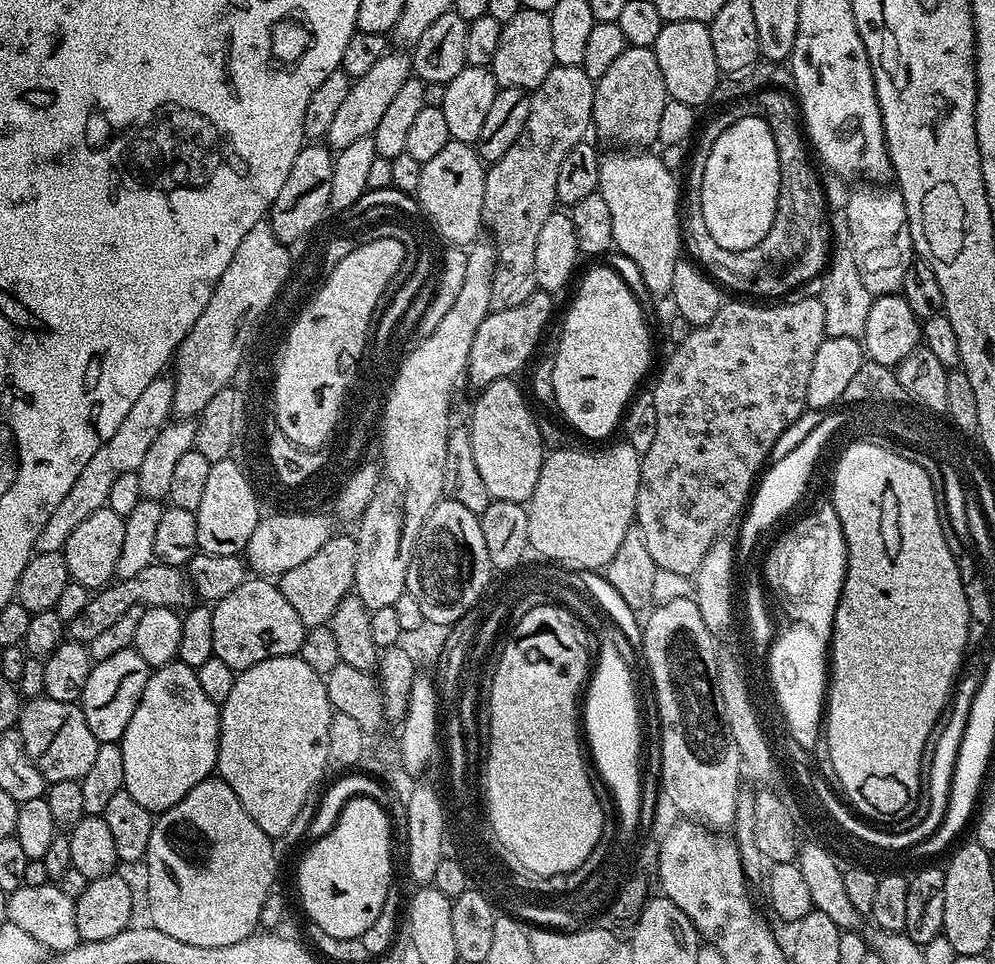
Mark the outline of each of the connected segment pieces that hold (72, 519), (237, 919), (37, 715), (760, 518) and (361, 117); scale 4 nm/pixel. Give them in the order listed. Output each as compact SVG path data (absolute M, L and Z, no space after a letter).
M161 374L156 376L155 380L150 382L144 390L141 397L130 406L129 413L122 418L121 425L114 432L113 437L108 438L106 442L98 448L97 453L89 462L86 462L85 469L78 474L77 481L70 486L70 491L58 502L57 509L46 521L42 534L36 542L36 552L54 553L61 551L66 542L66 538L74 532L83 519L88 518L90 514L101 511L106 505L110 494L110 489L114 486L114 481L122 473L135 472L140 468L142 459L150 450L150 445L160 433L164 425L171 417L173 404L173 384L171 377Z
M209 778L198 782L182 802L178 802L172 808L159 813L155 817L150 834L150 846L146 857L148 864L148 912L152 915L151 927L162 930L162 934L170 934L170 938L178 938L178 942L190 942L190 946L234 946L234 942L242 942L247 936L253 935L260 928L260 915L262 914L262 902L266 902L268 893L273 891L276 880L276 848L273 837L267 836L262 830L258 830L258 822L242 810L242 802L230 790L230 786L219 778Z
M43 694L29 699L21 707L18 730L22 734L26 754L48 782L80 781L86 770L90 770L101 746L94 738L90 726L86 726L86 718L79 703L58 702Z
M842 410L838 414L829 413L796 446L784 456L775 460L765 469L749 501L745 516L741 519L740 536L736 538L737 559L744 562L752 552L761 532L772 527L784 514L788 513L802 498L812 478L814 468L826 444L830 444L837 428L848 424L849 414Z
M392 50L378 62L374 62L374 67L367 74L355 77L346 94L346 102L342 102L342 106L334 113L334 122L330 122L330 130L326 137L327 147L339 150L352 145L358 138L371 136L402 82L406 82L412 75L411 59L407 55L399 56Z

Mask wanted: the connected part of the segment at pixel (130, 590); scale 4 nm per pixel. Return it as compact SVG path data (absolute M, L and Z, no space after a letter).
M153 562L146 566L146 570L134 574L134 578L117 579L107 588L93 591L81 613L67 621L66 636L67 639L76 640L86 646L91 640L98 638L98 634L103 634L110 627L110 622L118 622L118 618L122 618L122 614L126 614L126 610L131 608L187 610L193 607L193 604L194 593L192 583L188 581L187 571L183 567L175 568L169 564Z

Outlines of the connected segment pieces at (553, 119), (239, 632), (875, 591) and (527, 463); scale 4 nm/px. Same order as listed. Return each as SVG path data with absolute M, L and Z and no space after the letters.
M557 64L555 68L550 70L550 74L546 74L546 78L542 78L540 85L530 92L530 114L526 114L526 126L522 130L522 134L518 138L518 142L514 142L514 146L510 146L510 150L506 150L506 154L502 154L502 158L498 158L484 173L484 197L482 198L482 218L484 219L484 228L492 231L490 235L491 243L496 246L496 269L494 270L494 286L492 287L492 311L510 310L510 306L522 306L526 302L526 298L530 298L538 290L536 279L534 278L534 245L538 243L538 233L542 231L542 225L546 223L546 218L550 218L552 212L557 211L556 191L558 190L558 170L562 166L562 158L566 158L566 154L570 154L570 150L574 150L574 146L578 146L587 136L587 132L593 127L592 123L592 107L594 106L594 90L596 85L586 74L586 70L582 66L562 66Z
M248 578L234 594L215 601L214 650L212 654L222 658L237 674L271 656L294 656L304 641L305 626L302 618L282 598L279 587L268 578Z
M849 445L845 447L844 453L840 456L840 461L836 464L836 473L832 476L832 500L830 506L836 512L836 516L840 520L842 526L842 534L844 535L844 550L848 553L848 565L844 567L844 585L840 591L838 598L838 606L834 614L834 626L832 627L832 638L830 643L830 687L826 692L826 740L828 736L828 760L832 763L832 772L836 775L839 791L846 797L847 803L861 817L867 818L872 822L884 822L880 820L892 820L895 816L904 816L916 804L916 799L921 799L922 789L920 786L920 775L918 774L918 762L922 762L922 746L926 746L926 738L930 735L930 730L934 726L934 722L938 722L938 718L945 715L946 709L950 704L950 697L954 692L954 685L958 679L958 673L961 671L962 665L966 659L966 649L969 647L968 639L969 615L967 606L967 594L965 592L966 581L958 574L958 566L954 562L954 558L950 554L950 546L946 546L946 534L944 533L945 521L936 505L934 498L934 486L930 482L930 474L926 474L926 470L922 470L922 466L918 466L918 462L914 462L910 458L902 458L901 454L894 453L890 449L877 448L868 445Z
M512 378L506 380L495 380L494 382L487 384L484 388L479 389L477 396L480 397L477 398L476 405L472 408L472 424L469 423L467 429L470 434L470 443L474 446L474 462L478 466L478 471L482 473L482 483L486 485L488 493L494 500L505 500L506 502L518 502L519 504L524 504L531 500L532 495L534 494L534 486L538 486L538 474L544 465L546 451L543 446L542 438L539 436L538 426L536 425L537 417L535 415L532 416L531 410L528 409L529 397L526 395L526 392L526 397L524 397L523 390L515 384L516 382L517 381Z

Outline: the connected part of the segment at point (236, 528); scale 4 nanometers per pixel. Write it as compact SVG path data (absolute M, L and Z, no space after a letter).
M232 458L219 460L210 466L210 474L202 493L202 506L198 506L195 513L198 522L198 549L206 554L240 556L262 515L261 501L249 473L244 468L240 469L234 461Z

